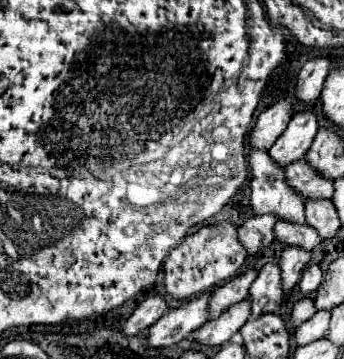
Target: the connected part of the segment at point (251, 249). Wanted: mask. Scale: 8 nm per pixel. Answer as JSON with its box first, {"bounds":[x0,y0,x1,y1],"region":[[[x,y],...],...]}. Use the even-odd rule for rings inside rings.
{"bounds":[238,214,276,256],"region":[[[264,214],[264,216],[252,216],[238,228],[238,240],[242,242],[248,256],[258,254],[272,244],[274,224],[276,218],[272,214]]]}

